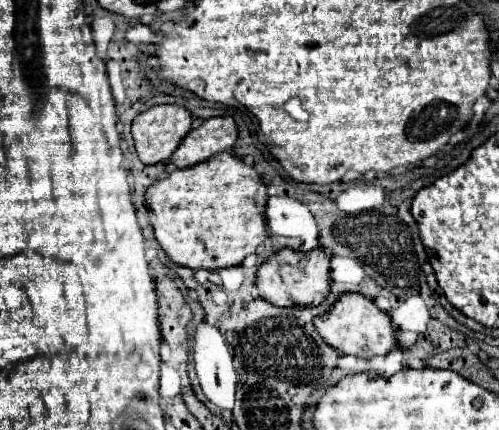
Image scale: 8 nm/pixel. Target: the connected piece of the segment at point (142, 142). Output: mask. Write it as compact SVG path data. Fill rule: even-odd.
M156 105L140 115L134 117L132 121L132 137L136 145L136 153L144 165L156 165L156 163L166 163L170 155L176 151L184 135L192 127L192 115L180 105Z

